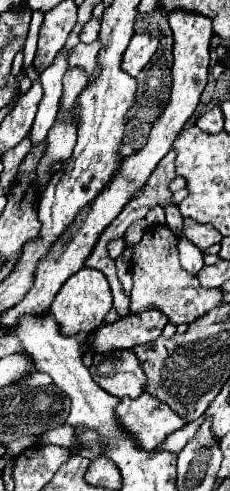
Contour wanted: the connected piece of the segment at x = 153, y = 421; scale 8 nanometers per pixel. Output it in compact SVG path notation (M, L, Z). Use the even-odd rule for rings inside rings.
M142 393L136 399L122 399L116 413L122 425L146 451L154 451L170 433L188 423L182 415L176 415L166 403L150 393Z

